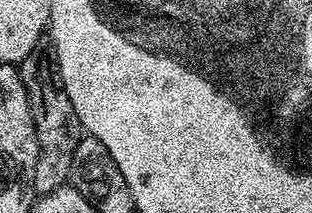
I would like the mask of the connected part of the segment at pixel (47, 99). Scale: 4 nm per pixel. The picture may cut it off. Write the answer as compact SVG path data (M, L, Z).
M45 49L33 50L20 64L22 83L28 92L28 104L32 108L32 120L38 141L34 177L34 192L38 196L67 185L72 156L76 156L76 144L84 137L76 108L72 108L72 100L68 100L68 92L62 83L58 63L55 62L53 53Z

